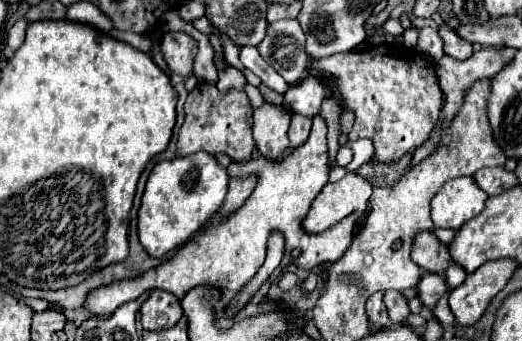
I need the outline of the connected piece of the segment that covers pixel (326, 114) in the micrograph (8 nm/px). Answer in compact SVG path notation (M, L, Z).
M326 98L322 102L322 112L320 114L322 114L322 118L324 118L328 129L328 156L332 166L336 164L336 156L340 148L338 145L338 120L340 120L340 112L342 110L340 110L340 106L336 106L334 98Z

